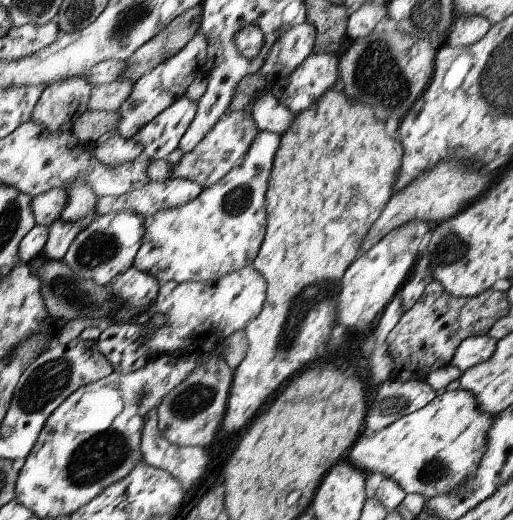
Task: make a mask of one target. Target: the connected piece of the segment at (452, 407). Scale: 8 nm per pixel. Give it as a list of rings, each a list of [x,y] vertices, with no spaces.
[[[459,388],[455,391],[446,390],[442,395],[436,395],[433,401],[430,401],[425,407],[394,421],[391,425],[388,425],[386,428],[381,429],[381,431],[375,432],[372,437],[365,437],[361,435],[356,442],[352,445],[349,453],[345,459],[349,463],[353,464],[356,468],[359,468],[361,471],[367,474],[372,473],[382,473],[385,478],[392,479],[396,481],[402,488],[405,493],[421,493],[424,497],[424,501],[427,503],[428,500],[434,498],[435,496],[447,496],[452,492],[455,492],[458,489],[460,484],[463,484],[468,478],[472,478],[476,475],[478,470],[478,465],[480,464],[481,458],[486,452],[486,447],[488,444],[488,433],[489,430],[493,427],[494,419],[496,415],[482,412],[477,405],[478,401],[475,395],[470,391]]]

